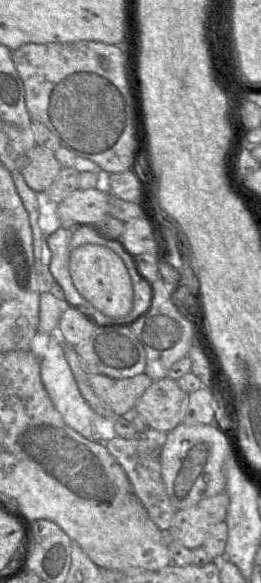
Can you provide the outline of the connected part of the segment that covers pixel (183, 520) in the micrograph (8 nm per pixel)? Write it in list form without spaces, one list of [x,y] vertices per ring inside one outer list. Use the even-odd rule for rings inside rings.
[[[221,492],[200,500],[194,506],[178,510],[166,533],[169,540],[176,540],[193,550],[202,547],[208,531],[225,520],[229,507],[227,493]]]

